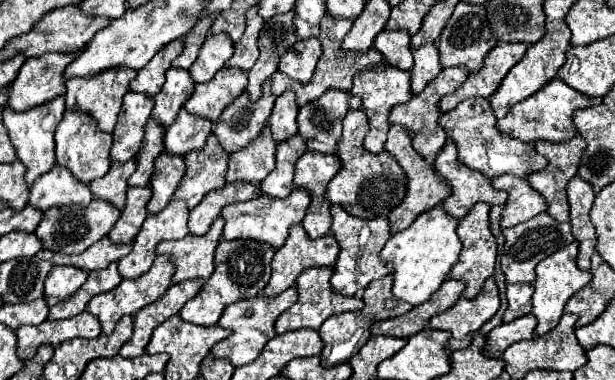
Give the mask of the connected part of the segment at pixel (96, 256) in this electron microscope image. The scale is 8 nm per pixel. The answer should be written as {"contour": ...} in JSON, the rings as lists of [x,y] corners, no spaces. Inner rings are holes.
{"contour":[[[104,236],[96,244],[92,244],[84,254],[78,254],[78,256],[66,256],[66,254],[50,252],[50,250],[40,250],[36,256],[44,258],[52,264],[76,266],[76,268],[92,272],[92,270],[102,270],[110,262],[116,262],[116,260],[124,258],[130,250],[132,250],[132,242],[130,244],[114,244],[114,242],[110,242],[108,236]]]}

